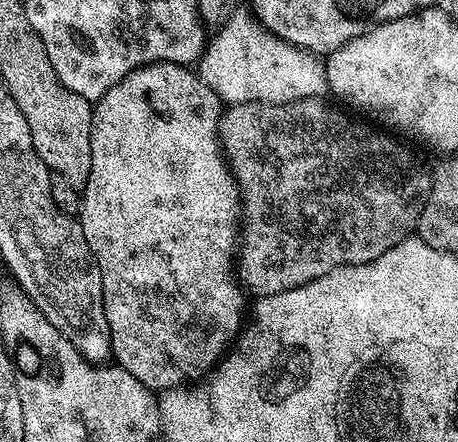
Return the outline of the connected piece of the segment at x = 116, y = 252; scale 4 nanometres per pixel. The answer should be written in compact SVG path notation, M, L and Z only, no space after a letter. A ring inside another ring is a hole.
M149 63L148 66L136 69L128 73L128 77L114 83L112 89L101 95L92 107L92 165L81 188L82 232L88 241L88 249L98 263L97 279L102 283L104 317L108 317L110 354L113 362L132 373L136 381L140 381L155 393L171 391L173 387L183 386L187 381L198 381L209 376L218 367L223 356L231 350L230 342L237 337L238 330L242 327L242 318L246 315L247 292L234 287L230 275L227 275L230 269L231 236L234 235L237 200L234 183L223 167L215 142L215 119L218 118L218 110L223 106L218 94L202 80L197 70L181 63Z

